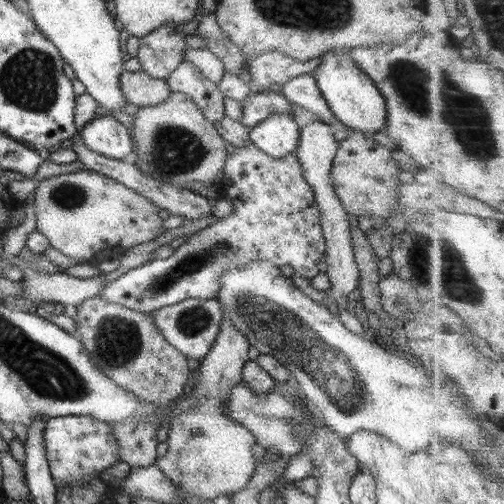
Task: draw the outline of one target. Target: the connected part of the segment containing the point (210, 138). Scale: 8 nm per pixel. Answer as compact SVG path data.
M171 92L161 104L138 107L134 113L131 137L135 153L133 164L145 177L182 189L188 188L187 182L201 182L205 185L215 182L215 177L221 172L227 158L226 143L218 136L214 126L205 121L201 108L197 108L189 96L182 95L181 92Z

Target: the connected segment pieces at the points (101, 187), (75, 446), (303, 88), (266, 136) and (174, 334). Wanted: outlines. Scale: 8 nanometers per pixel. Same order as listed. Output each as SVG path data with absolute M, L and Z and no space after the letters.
M85 168L39 181L33 191L33 206L36 224L34 230L49 240L51 248L77 263L94 265L119 258L128 248L153 240L159 234L159 225L163 221L158 216L159 206L151 204L145 196Z
M60 416L46 419L45 426L41 430L41 444L45 449L45 459L48 463L50 476L53 478L56 491L66 490L72 486L82 486L95 476L108 469L119 460L119 448L117 440L111 434L111 426L90 416Z
M300 74L281 84L281 95L290 102L316 114L325 125L336 123L325 99L315 84L313 74Z
M269 114L249 130L248 138L267 156L281 158L296 150L299 134L300 130L289 114Z
M185 299L177 304L163 306L153 312L153 327L171 347L189 358L202 359L211 348L219 332L221 309L213 299Z

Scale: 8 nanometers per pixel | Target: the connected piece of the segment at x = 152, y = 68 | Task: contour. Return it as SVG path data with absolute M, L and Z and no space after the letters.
M166 23L139 39L137 60L141 71L164 80L182 62L185 35L175 31L175 23Z

